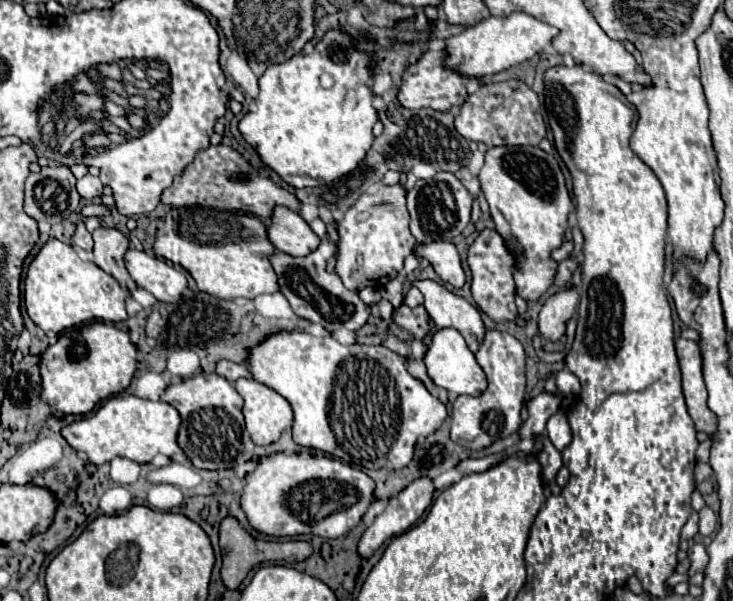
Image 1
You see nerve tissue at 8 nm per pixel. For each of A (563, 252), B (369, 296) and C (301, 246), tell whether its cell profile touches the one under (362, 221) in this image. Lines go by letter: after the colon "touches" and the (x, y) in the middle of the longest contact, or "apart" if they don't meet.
A: apart
B: touches (367, 284)
C: apart

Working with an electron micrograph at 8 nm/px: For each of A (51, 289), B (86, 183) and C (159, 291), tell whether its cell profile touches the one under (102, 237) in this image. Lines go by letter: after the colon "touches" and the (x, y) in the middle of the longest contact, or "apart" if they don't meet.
A: touches (109, 274)
B: apart
C: touches (126, 268)

